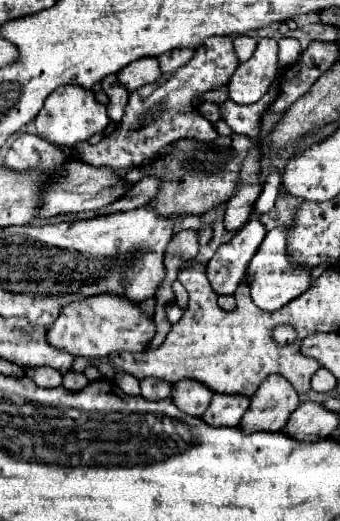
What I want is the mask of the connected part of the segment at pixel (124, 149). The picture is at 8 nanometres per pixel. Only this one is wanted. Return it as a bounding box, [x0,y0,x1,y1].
[78,36,238,170]

